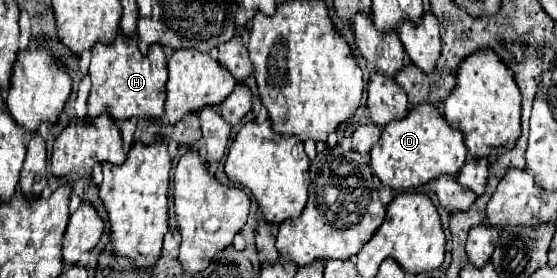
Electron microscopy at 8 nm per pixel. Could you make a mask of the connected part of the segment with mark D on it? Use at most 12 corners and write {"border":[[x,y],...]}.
{"border":[[437,106],[383,126],[369,162],[397,192],[457,174],[467,148]]}

